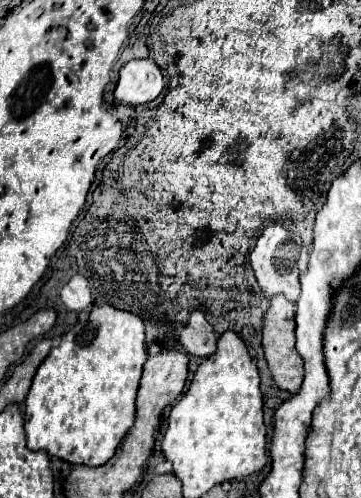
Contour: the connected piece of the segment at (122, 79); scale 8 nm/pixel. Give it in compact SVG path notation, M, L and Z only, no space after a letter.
M132 59L122 65L114 89L116 103L138 107L154 101L164 89L164 79L152 59Z

